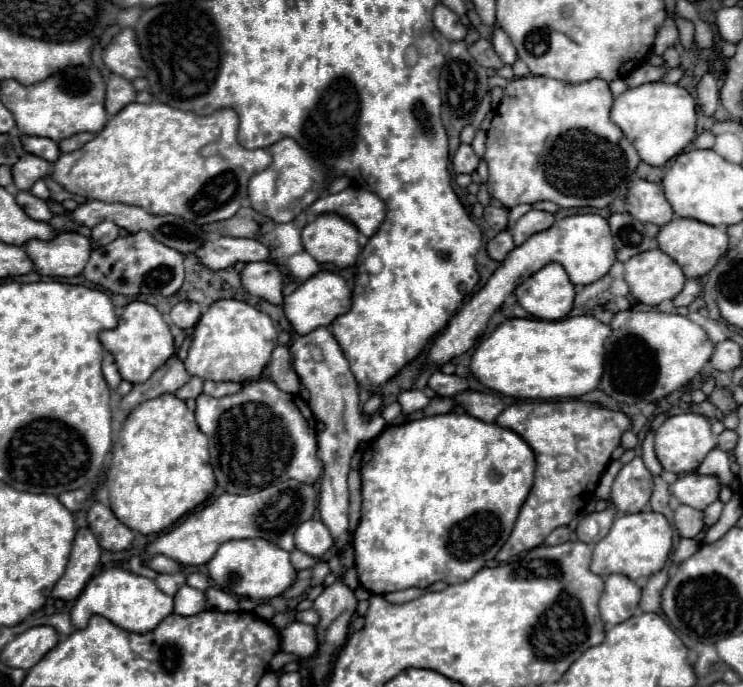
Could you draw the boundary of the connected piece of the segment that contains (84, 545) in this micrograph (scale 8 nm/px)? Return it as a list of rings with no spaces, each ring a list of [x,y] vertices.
[[[79,528],[75,534],[67,570],[55,584],[53,596],[61,600],[75,600],[85,588],[85,584],[97,572],[99,558],[101,558],[101,546],[97,544],[97,538],[89,528]]]

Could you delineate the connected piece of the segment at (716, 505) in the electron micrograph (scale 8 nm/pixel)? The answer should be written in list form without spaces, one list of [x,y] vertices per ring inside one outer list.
[[[721,500],[713,502],[711,506],[707,506],[707,508],[703,510],[703,514],[705,514],[705,524],[707,524],[707,526],[713,526],[713,524],[719,520],[721,510],[723,510],[723,502],[721,502]]]

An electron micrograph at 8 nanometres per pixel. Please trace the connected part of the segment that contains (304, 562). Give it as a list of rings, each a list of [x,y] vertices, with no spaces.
[[[291,552],[291,564],[297,568],[297,570],[303,570],[303,568],[313,568],[317,564],[317,560],[313,556],[307,556],[305,552]]]

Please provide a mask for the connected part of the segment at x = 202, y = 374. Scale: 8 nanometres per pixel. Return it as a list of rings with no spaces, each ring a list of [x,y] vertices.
[[[223,298],[213,302],[197,322],[191,336],[189,356],[185,360],[185,370],[191,376],[199,376],[201,380],[245,382],[261,376],[263,368],[271,360],[275,344],[277,332],[265,312],[249,306],[247,302]]]

